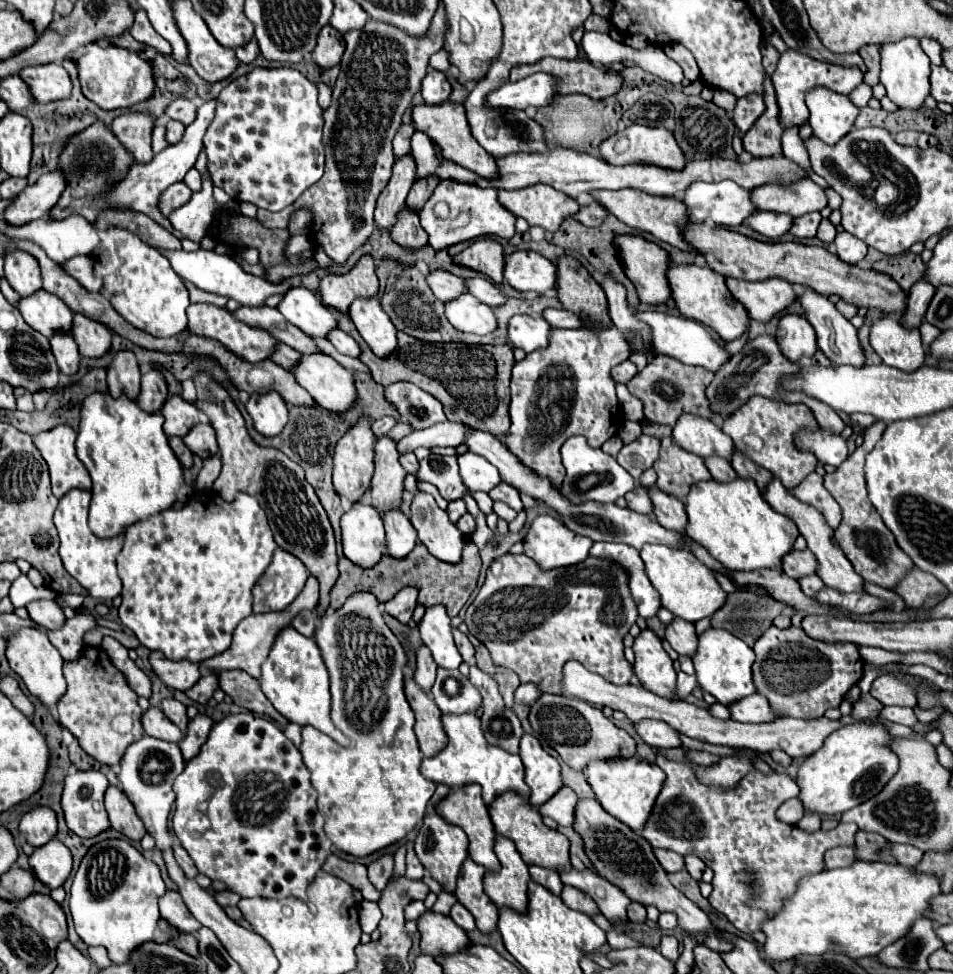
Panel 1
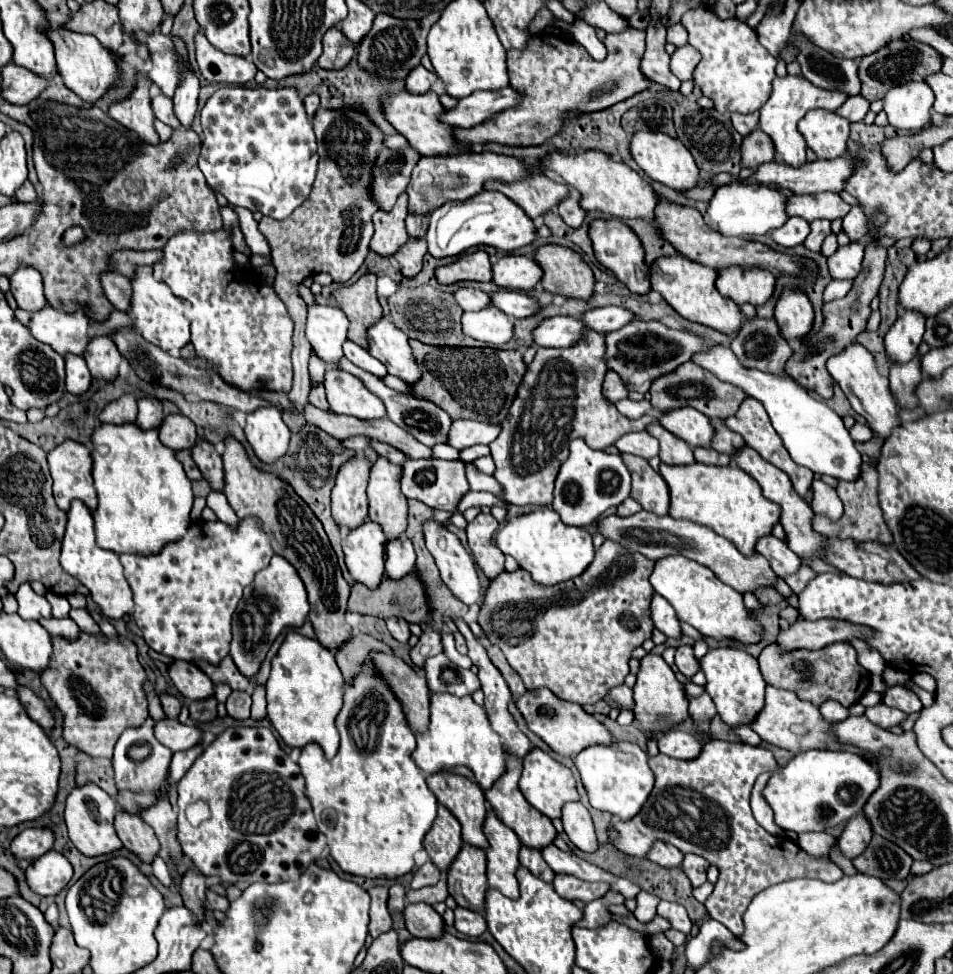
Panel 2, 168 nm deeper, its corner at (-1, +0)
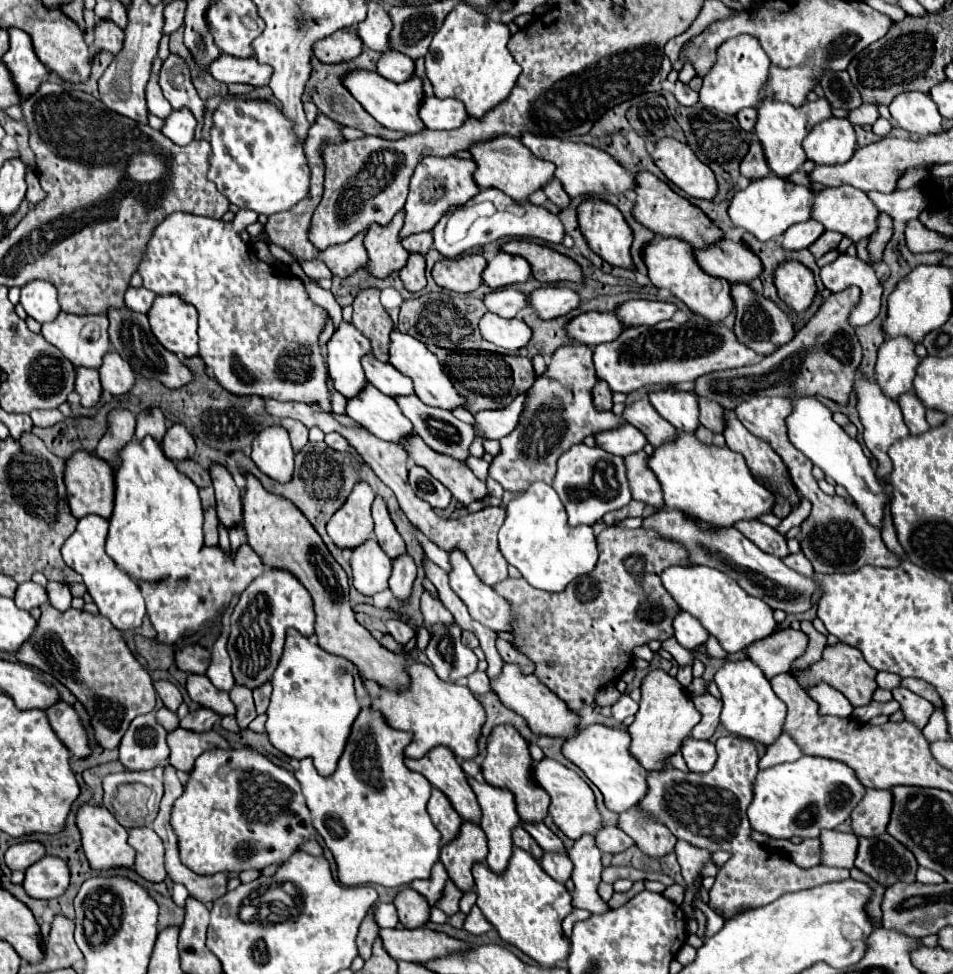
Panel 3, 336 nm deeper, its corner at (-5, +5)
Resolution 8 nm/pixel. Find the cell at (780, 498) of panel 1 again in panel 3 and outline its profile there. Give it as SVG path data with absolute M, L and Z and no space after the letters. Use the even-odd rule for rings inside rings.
M734 409L732 411L724 411L724 439L726 445L738 453L744 455L752 475L758 475L766 481L770 481L770 485L774 489L778 489L790 503L792 507L798 505L800 497L796 493L796 489L792 487L792 483L788 481L788 469L782 463L780 455L768 445L768 441L752 435L738 419Z

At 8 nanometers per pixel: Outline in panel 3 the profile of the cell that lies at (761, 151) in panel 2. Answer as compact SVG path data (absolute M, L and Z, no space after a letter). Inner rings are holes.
M754 141L754 143L750 145L750 151L748 151L746 157L742 159L742 163L740 163L740 173L742 173L746 179L750 179L750 181L762 179L762 177L770 175L770 169L768 169L768 165L766 165L766 159L764 159L764 153L762 153L758 141Z

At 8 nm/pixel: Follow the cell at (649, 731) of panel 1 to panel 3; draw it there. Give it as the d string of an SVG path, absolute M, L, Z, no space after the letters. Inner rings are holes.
M688 737L682 743L682 757L684 757L684 761L686 761L690 771L708 773L714 767L714 763L718 759L718 753L716 753L714 743L710 743L710 741L696 741L696 739Z

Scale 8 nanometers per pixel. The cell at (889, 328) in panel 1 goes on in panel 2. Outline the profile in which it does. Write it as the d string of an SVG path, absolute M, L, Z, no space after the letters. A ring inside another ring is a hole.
M916 354L906 364L890 364L890 390L894 390L894 396L898 398L900 408L914 408L914 388L922 380L922 366L920 366L920 354Z

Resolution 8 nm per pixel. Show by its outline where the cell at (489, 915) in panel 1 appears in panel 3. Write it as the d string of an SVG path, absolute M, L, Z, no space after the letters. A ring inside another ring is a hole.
M464 821L460 825L458 837L442 847L440 861L444 863L456 887L466 893L466 891L472 891L474 887L472 865L474 861L484 861L486 853L488 853L488 847L486 847L484 831L478 825Z

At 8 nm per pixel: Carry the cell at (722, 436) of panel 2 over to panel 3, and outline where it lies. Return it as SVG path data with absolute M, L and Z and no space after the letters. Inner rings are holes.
M698 397L698 409L700 409L700 423L708 427L712 433L724 431L724 417L722 407L716 401L706 401L704 397Z

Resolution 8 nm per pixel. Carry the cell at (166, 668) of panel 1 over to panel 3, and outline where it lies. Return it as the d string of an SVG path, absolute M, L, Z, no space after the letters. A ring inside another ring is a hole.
M188 675L186 691L192 701L196 701L202 707L212 709L218 715L236 715L236 707L228 697L228 691L216 689L206 675Z

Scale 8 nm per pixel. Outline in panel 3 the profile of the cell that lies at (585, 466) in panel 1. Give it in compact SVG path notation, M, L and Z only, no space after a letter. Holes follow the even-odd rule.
M584 443L574 445L558 459L558 471L552 481L554 491L558 493L566 513L568 525L594 525L608 511L622 509L630 503L630 487L626 481L626 467L622 457L602 451L600 447L586 447Z

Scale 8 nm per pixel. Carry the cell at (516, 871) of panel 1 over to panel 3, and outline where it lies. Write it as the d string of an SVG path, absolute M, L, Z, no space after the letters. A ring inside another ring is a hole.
M468 777L468 781L470 781L470 787L476 793L478 803L480 803L480 809L482 809L480 827L482 827L482 831L488 837L488 857L486 857L486 863L496 873L502 873L508 867L508 861L512 857L512 847L514 845L512 845L512 835L510 833L512 833L512 829L516 825L520 825L520 817L518 817L516 805L514 805L514 795L508 789L500 789L500 787L488 785L486 781L480 783L474 777Z

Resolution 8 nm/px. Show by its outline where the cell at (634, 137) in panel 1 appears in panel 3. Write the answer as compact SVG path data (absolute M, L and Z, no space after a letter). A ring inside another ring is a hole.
M664 137L656 145L652 159L660 171L686 195L706 201L712 201L718 195L718 181L714 173L694 155L686 143Z

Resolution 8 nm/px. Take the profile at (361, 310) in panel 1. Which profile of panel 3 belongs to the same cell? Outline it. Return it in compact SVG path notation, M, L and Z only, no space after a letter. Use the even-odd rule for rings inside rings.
M392 331L392 343L390 343L390 363L406 377L410 377L414 381L414 391L416 397L420 397L422 403L430 405L430 407L438 407L438 409L446 409L446 411L454 411L458 407L466 409L466 399L454 389L454 383L450 381L450 377L446 375L442 363L438 361L438 357L418 339L404 335L400 331Z

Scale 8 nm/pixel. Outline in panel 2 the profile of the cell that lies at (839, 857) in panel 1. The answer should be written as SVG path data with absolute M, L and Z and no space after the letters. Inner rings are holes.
M860 814L860 816L854 816L854 818L848 820L842 836L838 838L838 848L840 848L840 852L842 852L846 858L854 860L854 856L860 856L860 854L866 850L870 838L872 838L870 824L868 824L868 820Z

